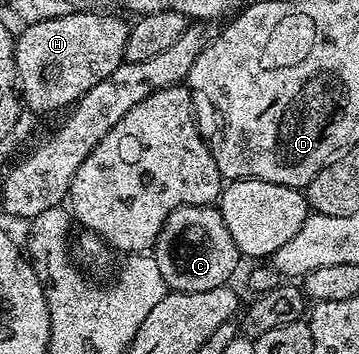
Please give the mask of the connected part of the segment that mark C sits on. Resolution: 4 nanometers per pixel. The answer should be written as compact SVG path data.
M211 204L176 208L167 222L163 222L163 230L158 234L151 254L159 262L166 289L175 292L202 292L226 287L237 263L243 260L235 246L235 238L231 238L231 230L227 230L227 222L223 222L220 207Z

